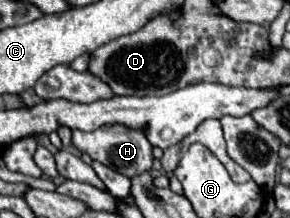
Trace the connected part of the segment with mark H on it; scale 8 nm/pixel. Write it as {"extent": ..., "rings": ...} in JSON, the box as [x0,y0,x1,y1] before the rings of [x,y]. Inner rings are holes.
{"extent":[73,125,153,177],"rings":[[[105,125],[105,127],[99,127],[99,129],[91,131],[91,133],[73,129],[73,145],[79,151],[87,153],[91,159],[101,161],[103,165],[115,169],[117,173],[121,173],[125,177],[133,177],[137,173],[149,171],[151,169],[151,163],[153,163],[153,153],[151,153],[153,147],[147,141],[145,133],[143,131],[129,129],[125,125]]]}

